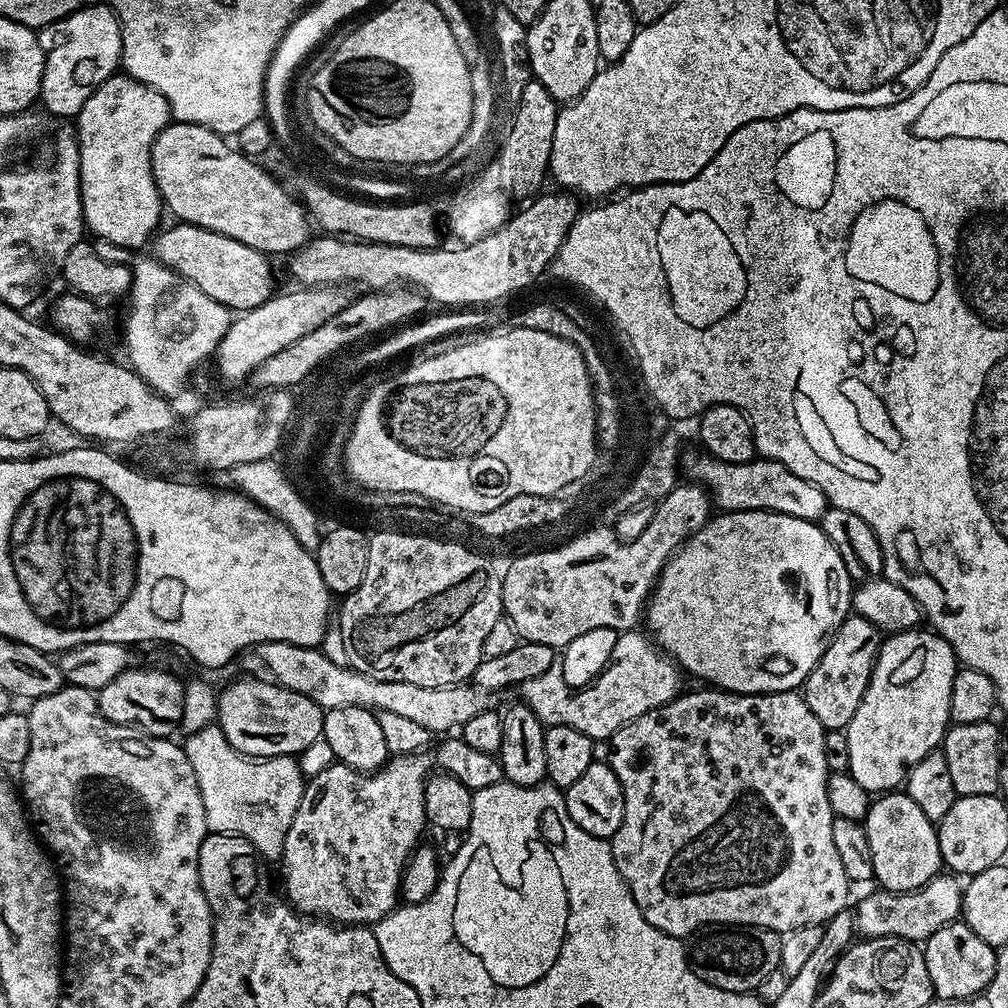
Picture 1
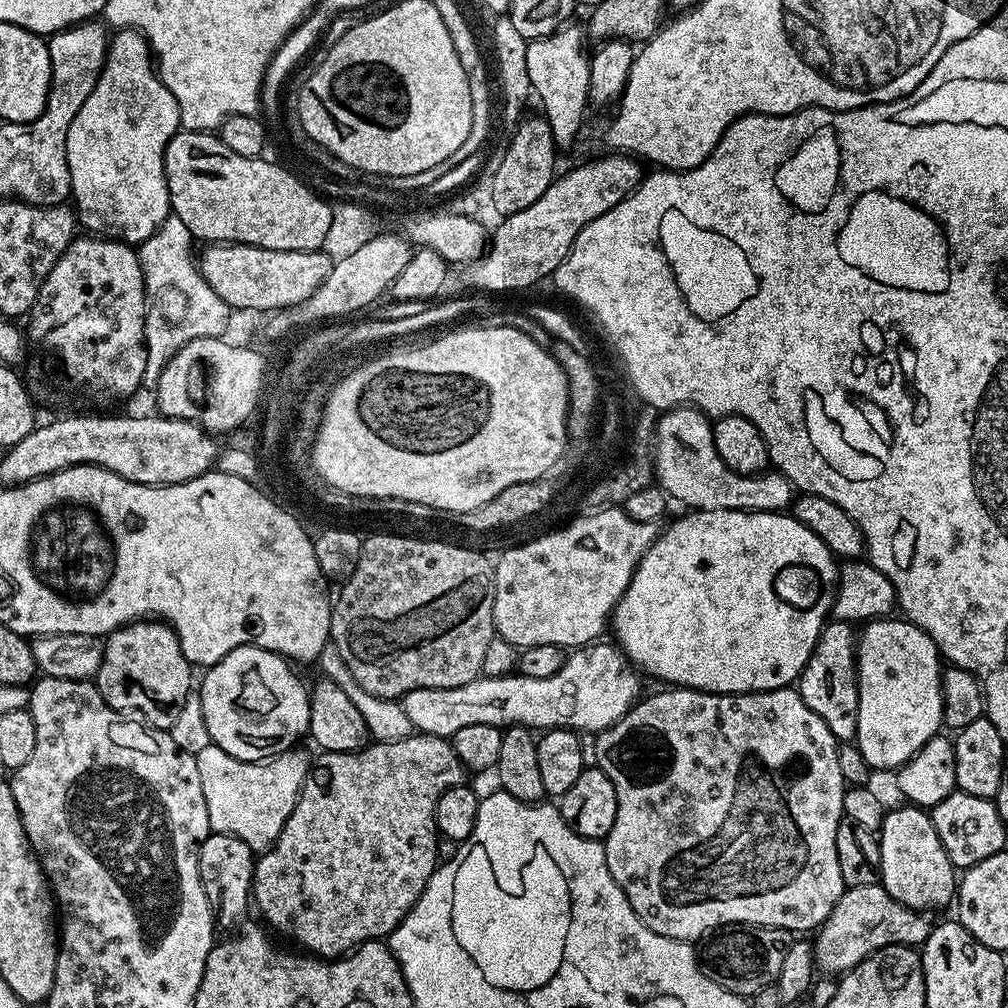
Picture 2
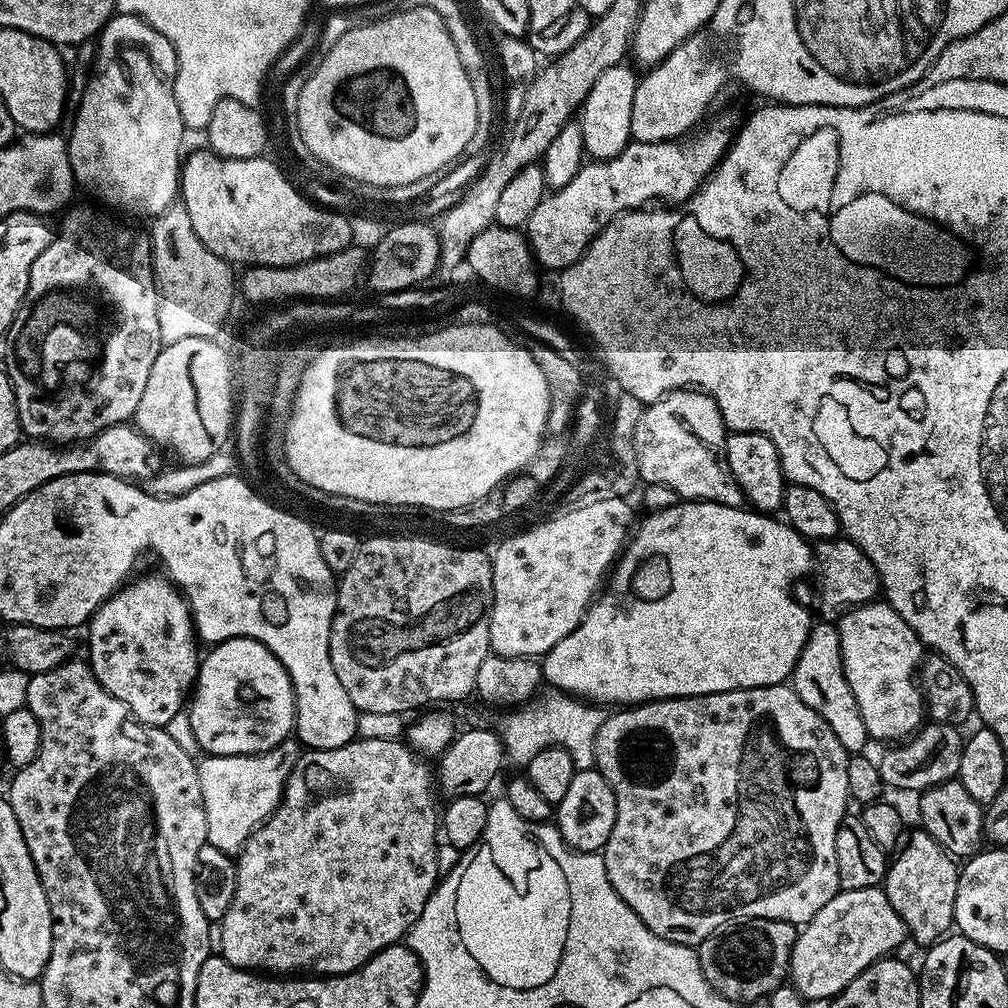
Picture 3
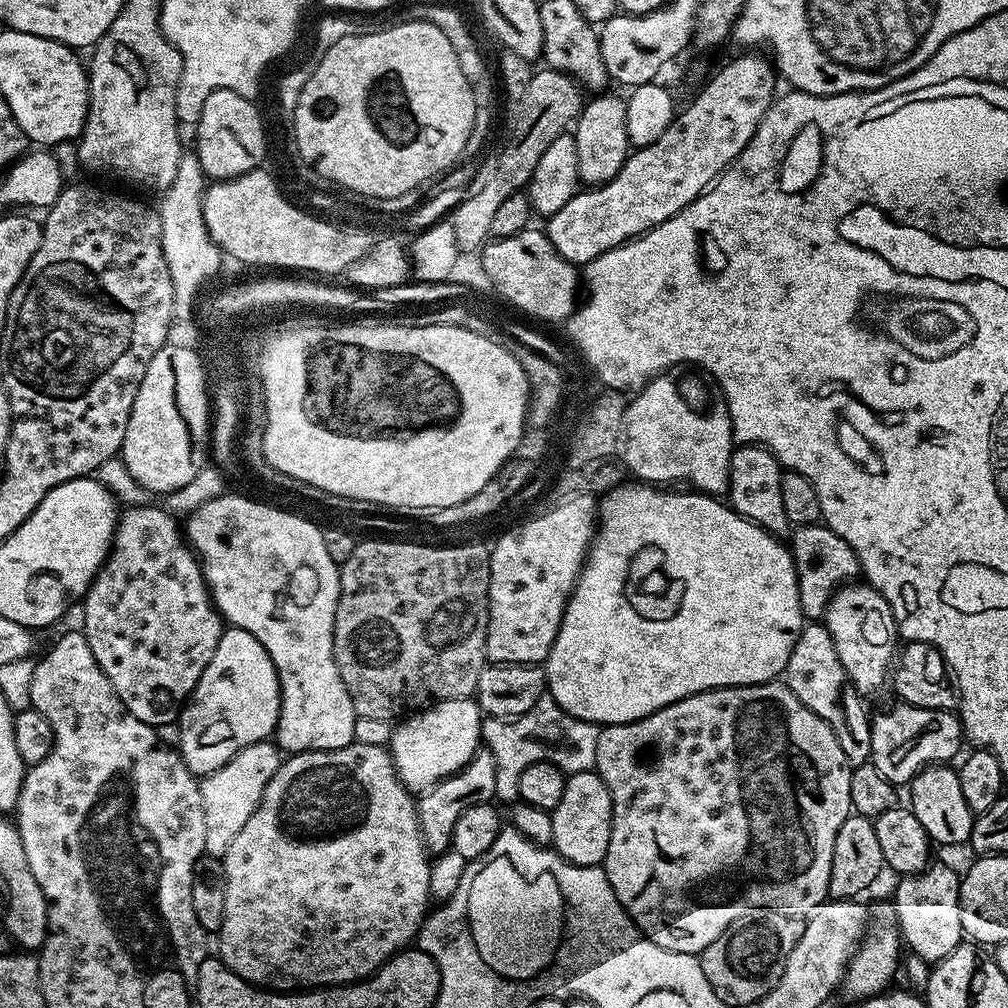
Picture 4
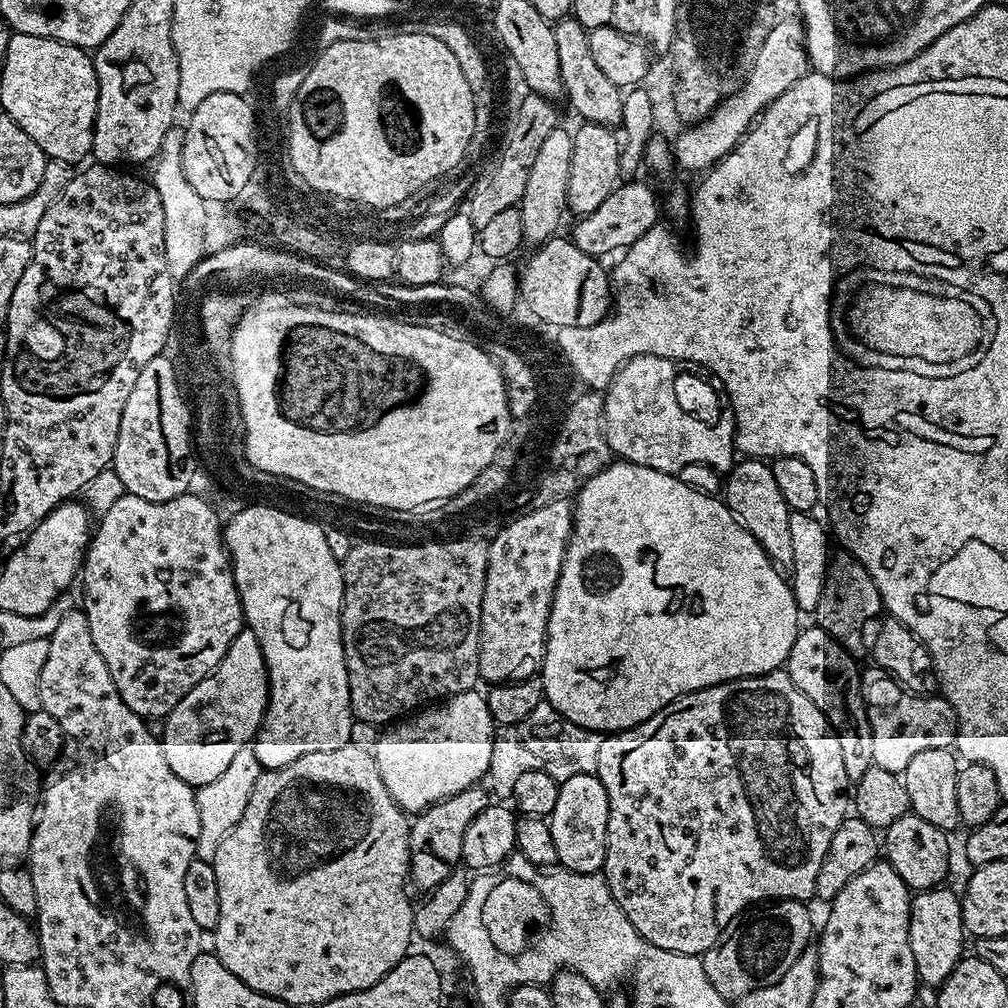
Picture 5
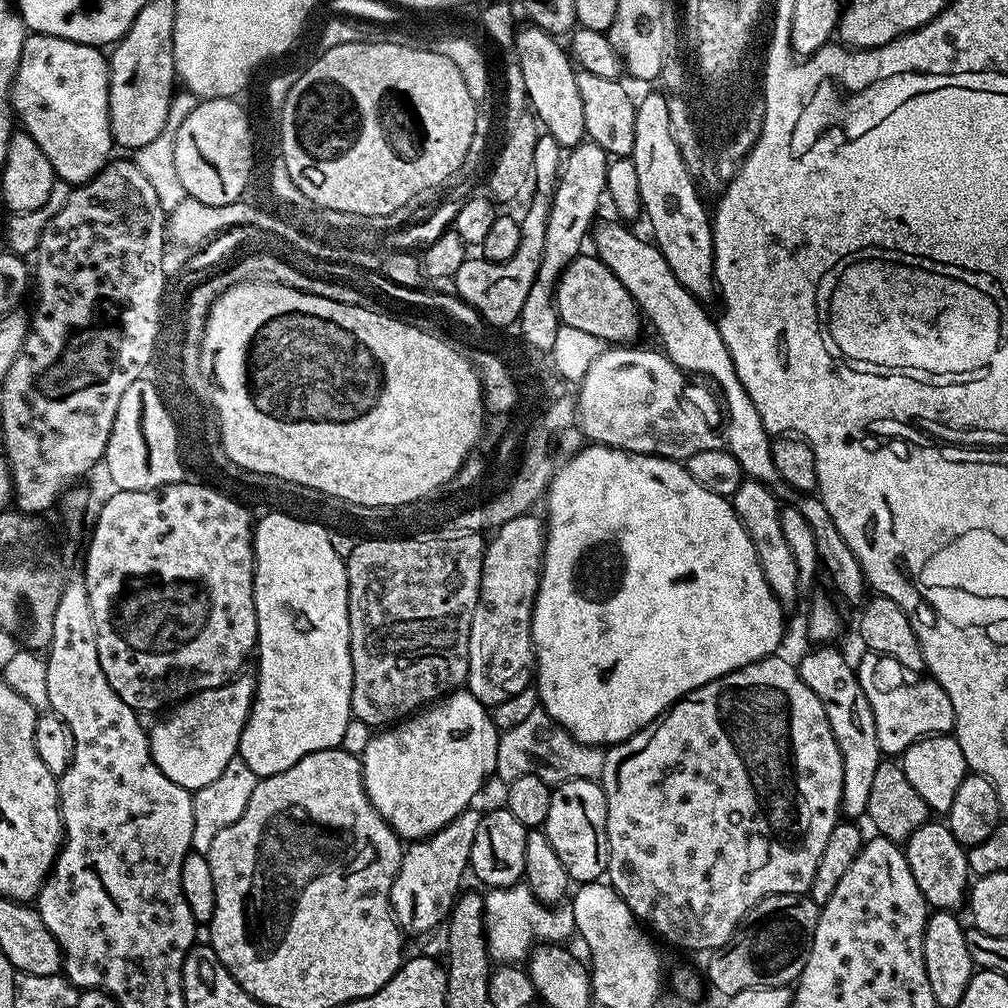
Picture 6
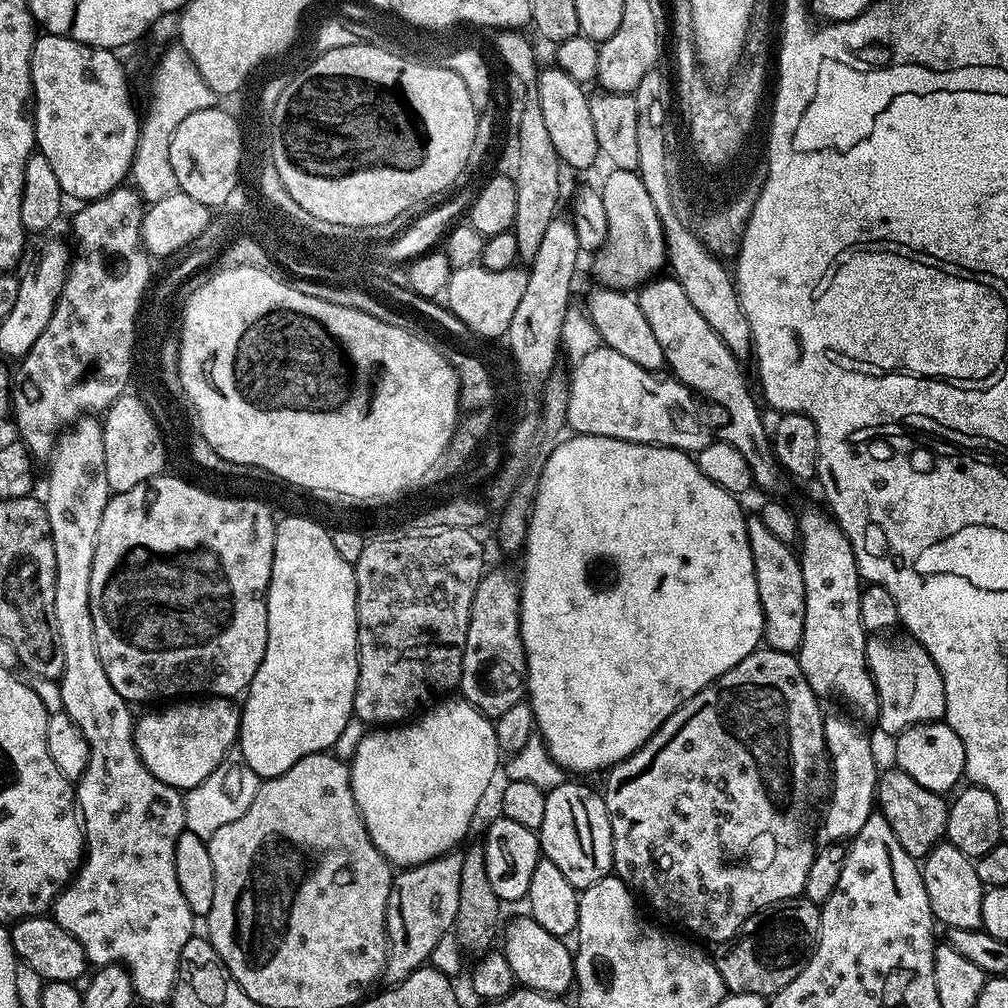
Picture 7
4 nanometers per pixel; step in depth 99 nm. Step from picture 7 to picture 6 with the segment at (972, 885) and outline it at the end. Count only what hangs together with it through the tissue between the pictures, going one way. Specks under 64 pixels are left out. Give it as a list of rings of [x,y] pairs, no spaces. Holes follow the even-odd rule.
[[[929,822],[914,830],[903,845],[904,856],[908,859],[910,874],[918,882],[924,901],[932,910],[956,910],[965,903],[970,891],[970,873],[968,870],[968,853],[965,845],[959,844],[947,823]]]

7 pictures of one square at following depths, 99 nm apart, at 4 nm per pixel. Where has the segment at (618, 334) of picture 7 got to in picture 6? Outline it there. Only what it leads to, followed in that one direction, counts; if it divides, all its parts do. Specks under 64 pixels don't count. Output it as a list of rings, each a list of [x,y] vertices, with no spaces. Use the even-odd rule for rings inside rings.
[[[592,254],[577,256],[560,276],[556,283],[556,312],[563,327],[594,334],[594,338],[612,346],[635,341],[632,339],[639,334],[642,325],[642,313],[630,290],[626,290],[614,273]]]

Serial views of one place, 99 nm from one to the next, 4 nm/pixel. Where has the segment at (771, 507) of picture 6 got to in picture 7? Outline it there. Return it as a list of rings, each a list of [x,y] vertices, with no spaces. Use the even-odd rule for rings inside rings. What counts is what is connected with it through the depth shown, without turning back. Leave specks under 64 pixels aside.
[[[759,518],[748,520],[750,554],[754,558],[754,570],[758,582],[758,598],[764,614],[763,643],[779,652],[795,653],[802,642],[802,630],[806,626],[806,586],[802,586],[802,570],[799,555],[782,538],[774,538]]]

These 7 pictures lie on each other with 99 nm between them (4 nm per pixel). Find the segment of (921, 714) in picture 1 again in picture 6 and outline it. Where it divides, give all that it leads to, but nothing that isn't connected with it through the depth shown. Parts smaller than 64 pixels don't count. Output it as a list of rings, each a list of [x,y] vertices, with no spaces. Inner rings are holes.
[[[601,219],[591,233],[591,243],[596,243],[595,255],[611,272],[630,290],[634,302],[639,306],[643,319],[652,323],[656,336],[660,339],[659,347],[664,355],[674,362],[674,366],[685,374],[693,372],[696,376],[705,376],[720,391],[724,399],[724,428],[722,427],[722,444],[728,453],[737,459],[743,475],[749,480],[757,480],[771,488],[776,499],[781,502],[794,501],[794,507],[810,522],[810,530],[814,530],[814,546],[818,546],[818,558],[822,562],[823,571],[828,571],[832,584],[848,600],[863,601],[866,596],[864,572],[860,569],[858,558],[846,546],[846,538],[838,534],[838,526],[834,526],[834,518],[830,518],[830,510],[820,501],[819,495],[800,494],[778,474],[778,466],[774,466],[772,453],[773,437],[762,426],[762,418],[758,410],[754,410],[754,402],[750,402],[750,394],[742,386],[738,378],[738,370],[734,370],[734,362],[730,358],[730,350],[722,338],[717,321],[704,313],[699,299],[687,292],[674,278],[666,258],[655,243],[635,236],[628,228],[623,228],[619,219]]]

